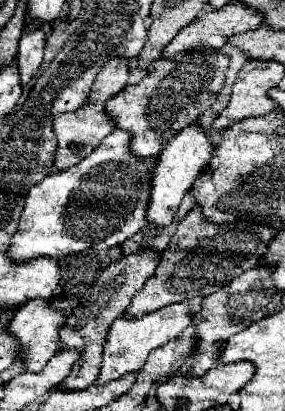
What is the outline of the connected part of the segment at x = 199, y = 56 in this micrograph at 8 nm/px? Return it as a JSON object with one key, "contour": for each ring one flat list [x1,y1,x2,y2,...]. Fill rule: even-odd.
{"contour":[[191,49,175,55,175,59,157,59,147,77,125,87,107,101,107,113,117,121,119,129,133,133,131,151,137,157,157,157,159,151,183,127,195,123,205,113,223,89,229,69,229,57,221,49]]}

